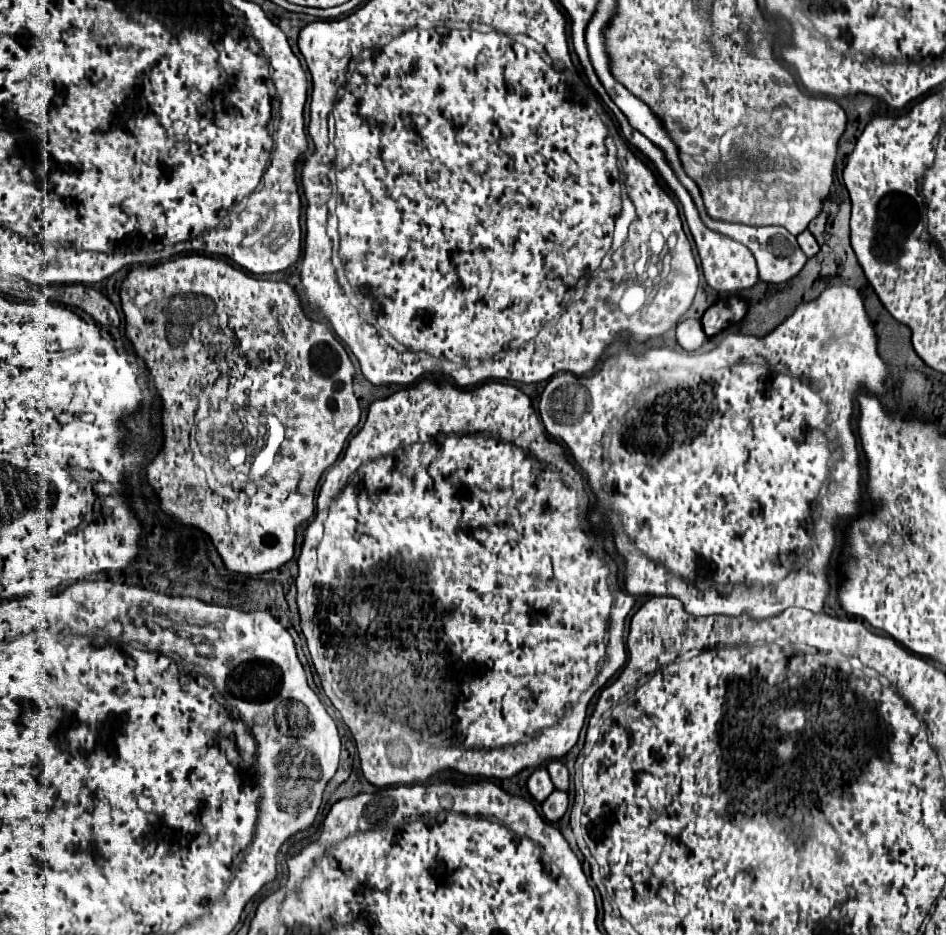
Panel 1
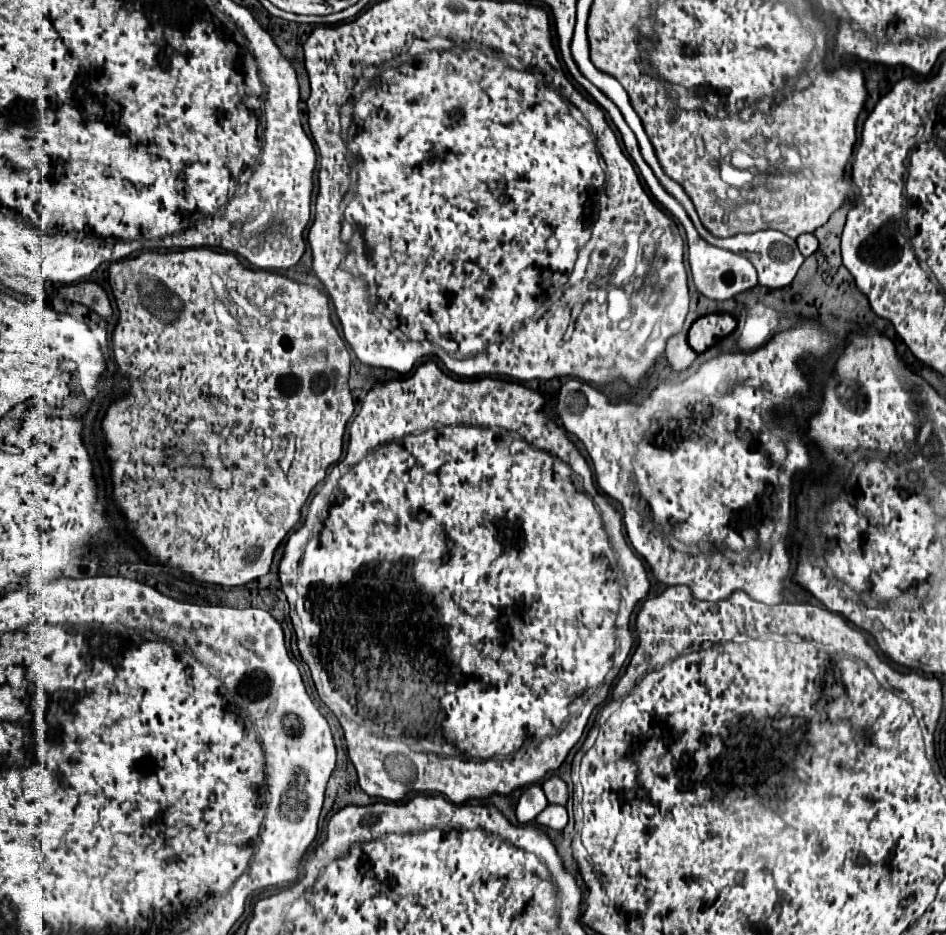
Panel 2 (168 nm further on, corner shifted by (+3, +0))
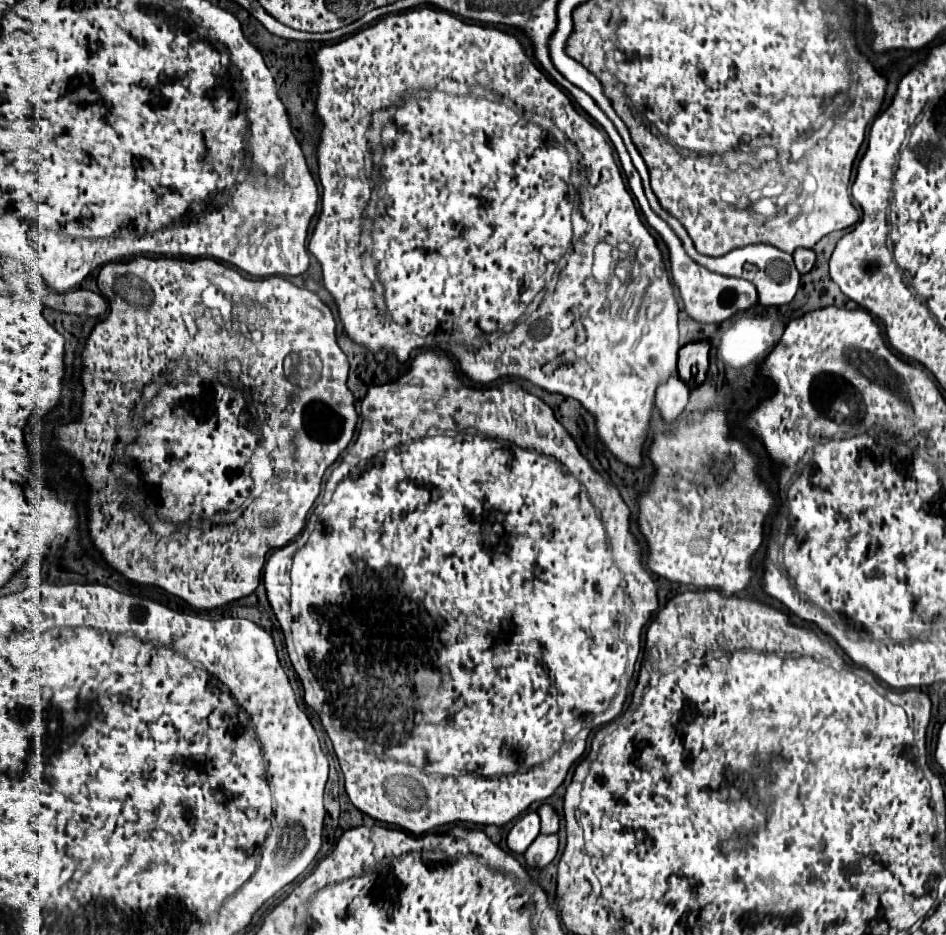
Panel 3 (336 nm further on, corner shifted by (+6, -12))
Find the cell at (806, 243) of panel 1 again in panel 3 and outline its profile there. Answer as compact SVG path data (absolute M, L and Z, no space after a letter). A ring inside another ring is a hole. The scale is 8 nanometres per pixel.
M799 248L793 252L793 258L795 258L795 264L797 264L797 270L801 274L807 274L813 264L815 264L815 252L813 250L805 250L805 248Z

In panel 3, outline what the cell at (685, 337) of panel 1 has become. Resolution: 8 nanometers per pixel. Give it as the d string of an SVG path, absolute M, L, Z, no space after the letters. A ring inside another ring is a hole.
M671 376L671 380L667 380L667 384L657 388L657 408L661 410L661 418L667 424L673 424L681 412L685 410L689 400L689 386L683 384L683 380L679 380L679 376Z

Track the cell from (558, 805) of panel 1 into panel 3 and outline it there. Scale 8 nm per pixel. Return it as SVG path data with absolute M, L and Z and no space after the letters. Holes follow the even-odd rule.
M537 836L535 842L525 852L525 862L531 868L545 868L557 854L557 836Z

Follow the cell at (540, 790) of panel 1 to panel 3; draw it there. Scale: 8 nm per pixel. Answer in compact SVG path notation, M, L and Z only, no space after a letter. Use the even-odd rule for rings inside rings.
M529 812L521 816L515 826L507 834L507 846L515 854L525 854L525 850L531 846L531 842L539 836L539 816L535 812Z

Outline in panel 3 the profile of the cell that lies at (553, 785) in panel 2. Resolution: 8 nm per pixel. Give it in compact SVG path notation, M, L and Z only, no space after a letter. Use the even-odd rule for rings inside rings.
M543 804L543 806L539 806L537 814L541 818L541 834L557 834L557 830L559 830L559 816L557 816L557 812L551 806Z

